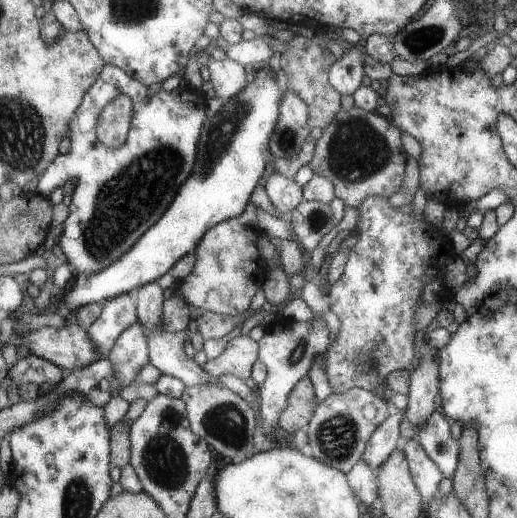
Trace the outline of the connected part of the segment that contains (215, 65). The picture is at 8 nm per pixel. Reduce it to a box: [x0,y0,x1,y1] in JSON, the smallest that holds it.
[205,56,249,100]

